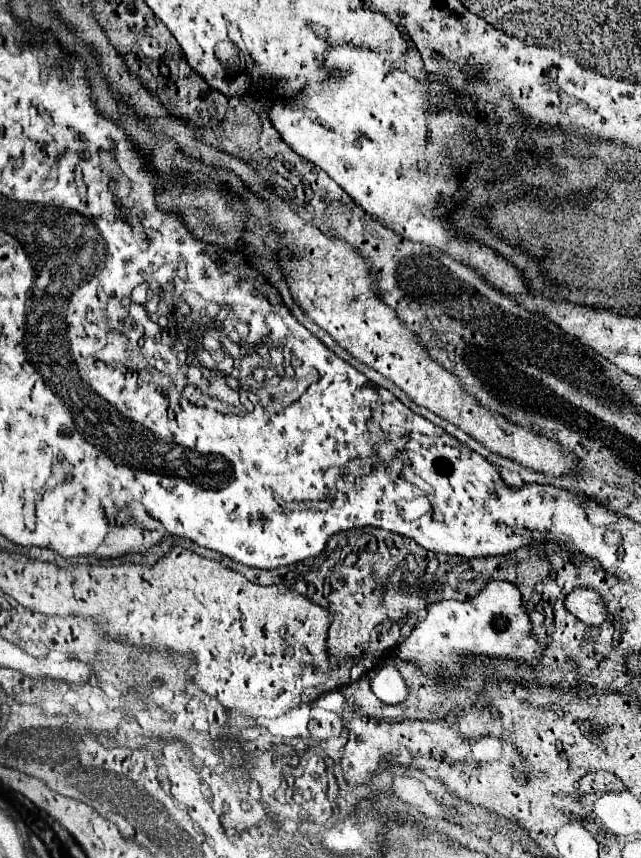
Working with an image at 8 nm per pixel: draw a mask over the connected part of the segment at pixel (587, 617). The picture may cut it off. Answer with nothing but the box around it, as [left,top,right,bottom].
[566,588,606,624]

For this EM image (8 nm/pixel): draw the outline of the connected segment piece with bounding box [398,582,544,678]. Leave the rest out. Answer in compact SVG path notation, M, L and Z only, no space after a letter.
M490 582L474 600L457 601L443 600L430 604L424 622L418 622L412 634L398 646L398 658L412 660L420 666L420 670L434 678L434 674L442 674L444 678L460 678L462 672L462 658L464 654L496 654L496 656L512 656L526 662L536 662L538 656L544 652L544 646L538 640L530 638L530 618L522 606L522 596L518 588L510 582Z

